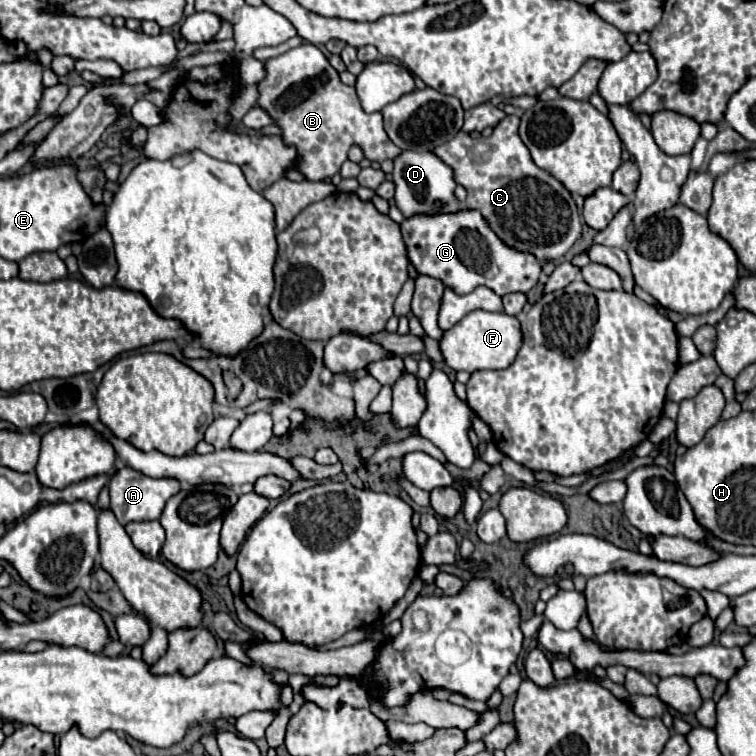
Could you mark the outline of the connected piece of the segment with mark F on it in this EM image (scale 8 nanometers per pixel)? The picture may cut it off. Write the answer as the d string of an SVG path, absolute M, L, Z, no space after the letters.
M473 311L465 315L457 325L443 331L439 339L439 349L443 361L455 371L479 371L479 369L505 369L515 361L521 345L521 329L517 317L507 317L505 313Z

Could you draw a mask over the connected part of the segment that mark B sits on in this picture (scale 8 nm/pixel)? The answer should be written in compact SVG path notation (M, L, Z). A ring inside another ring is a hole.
M303 43L279 57L267 59L265 69L267 77L259 83L261 95L257 105L271 113L283 129L283 139L299 149L299 171L307 179L321 181L339 173L353 143L363 149L367 159L379 163L385 159L395 159L401 153L401 149L387 137L381 113L365 113L361 109L355 89L339 81L337 71L315 45Z

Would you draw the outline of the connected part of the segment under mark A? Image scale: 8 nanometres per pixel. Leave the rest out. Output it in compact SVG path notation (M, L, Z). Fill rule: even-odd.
M121 467L113 473L111 481L109 481L109 495L111 495L111 511L115 513L115 517L119 519L121 525L127 525L129 521L151 521L151 519L159 519L159 515L163 513L165 503L177 495L181 489L181 483L173 477L161 477L161 479L153 479L147 477L131 467Z

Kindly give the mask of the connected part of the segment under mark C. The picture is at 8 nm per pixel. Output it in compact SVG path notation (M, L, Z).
M509 115L489 137L473 139L459 131L451 141L435 147L433 153L453 169L455 181L467 189L463 207L479 209L507 245L533 253L539 261L555 261L581 235L579 209L571 193L551 173L533 163L517 129L519 117Z

